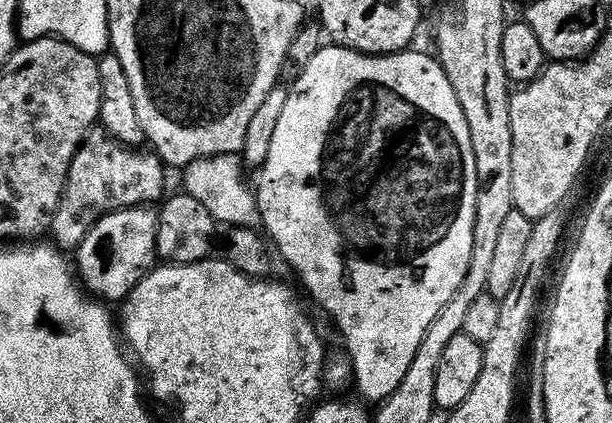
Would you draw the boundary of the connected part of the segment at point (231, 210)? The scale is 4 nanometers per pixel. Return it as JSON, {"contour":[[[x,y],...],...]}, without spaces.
{"contour":[[[237,152],[195,159],[182,169],[183,190],[205,206],[213,222],[259,230],[263,226],[261,213],[257,207],[255,192],[249,184],[246,185],[243,173],[245,174],[243,160]]]}

